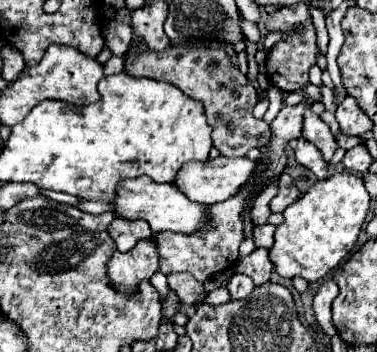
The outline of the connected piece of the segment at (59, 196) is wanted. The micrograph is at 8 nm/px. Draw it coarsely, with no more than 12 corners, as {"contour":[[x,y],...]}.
{"contour":[[42,190],[42,195],[75,207],[79,198],[67,193]]}

